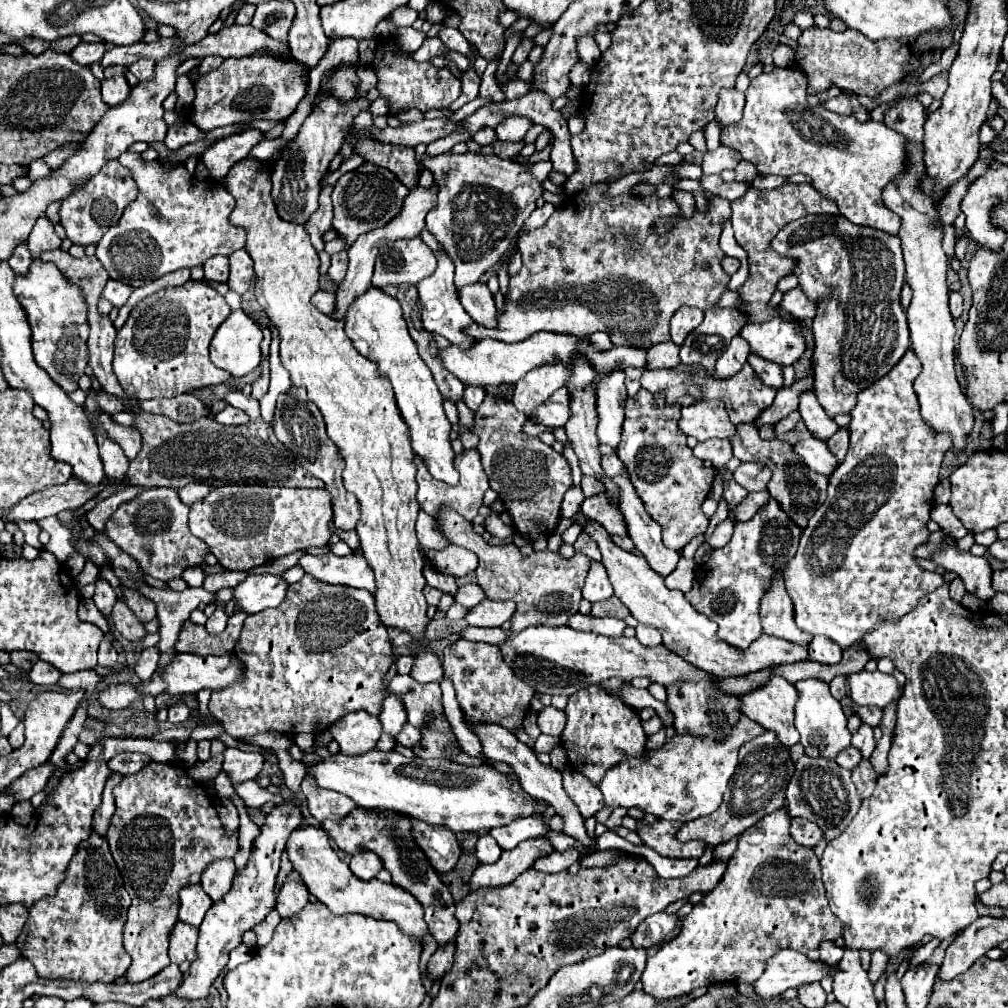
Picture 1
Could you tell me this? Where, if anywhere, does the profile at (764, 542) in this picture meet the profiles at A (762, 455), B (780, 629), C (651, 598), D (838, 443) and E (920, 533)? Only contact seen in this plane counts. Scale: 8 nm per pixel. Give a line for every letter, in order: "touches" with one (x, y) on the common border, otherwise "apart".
A: touches (785, 513)
B: touches (762, 597)
C: touches (717, 626)
D: apart
E: touches (794, 552)

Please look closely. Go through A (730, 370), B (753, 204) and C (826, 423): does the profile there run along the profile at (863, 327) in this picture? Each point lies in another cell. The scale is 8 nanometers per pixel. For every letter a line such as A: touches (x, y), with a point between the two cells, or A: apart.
A: apart
B: touches (785, 226)
C: touches (822, 405)

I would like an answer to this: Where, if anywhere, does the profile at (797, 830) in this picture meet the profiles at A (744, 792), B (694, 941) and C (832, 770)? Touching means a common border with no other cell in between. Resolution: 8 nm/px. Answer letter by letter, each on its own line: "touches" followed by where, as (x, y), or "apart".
A: apart
B: touches (794, 839)
C: touches (811, 822)

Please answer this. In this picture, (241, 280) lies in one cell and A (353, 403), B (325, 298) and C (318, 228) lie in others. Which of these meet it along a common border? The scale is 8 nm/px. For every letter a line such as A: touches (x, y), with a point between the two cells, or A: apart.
A: touches (253, 266)
B: apart
C: apart

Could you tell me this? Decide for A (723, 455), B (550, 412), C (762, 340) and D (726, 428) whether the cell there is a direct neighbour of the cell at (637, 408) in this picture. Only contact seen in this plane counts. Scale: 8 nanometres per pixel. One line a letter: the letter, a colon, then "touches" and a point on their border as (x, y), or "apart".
A: touches (696, 456)
B: apart
C: apart
D: touches (678, 424)

